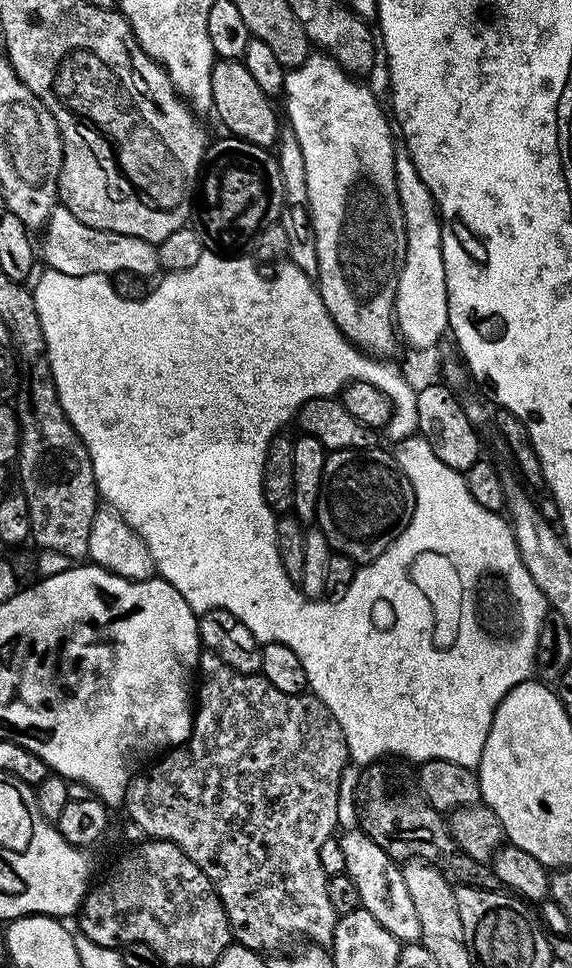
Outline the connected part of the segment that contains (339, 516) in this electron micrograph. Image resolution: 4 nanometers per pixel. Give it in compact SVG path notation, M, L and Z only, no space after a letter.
M380 446L329 451L318 497L320 513L315 523L324 532L333 553L341 552L363 566L385 552L396 536L410 504L409 492L408 479L396 469L391 451L383 452Z

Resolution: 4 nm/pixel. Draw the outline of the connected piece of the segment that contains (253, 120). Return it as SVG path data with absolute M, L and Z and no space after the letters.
M217 59L216 64L214 67L212 67L212 73L210 74L210 90L212 91L212 107L214 109L214 116L217 116L218 119L221 120L222 123L224 123L224 132L231 134L233 136L237 136L240 140L245 140L246 142L250 142L254 146L262 146L263 148L267 148L269 150L275 149L276 139L280 136L280 120L282 124L282 116L280 113L280 116L278 113L276 113L276 108L274 105L272 105L272 100L270 97L267 96L266 93L264 93L264 88L262 85L260 85L260 80L258 77L255 76L254 73L251 72L250 69L247 68L246 65L244 65L245 61L243 59L239 60L222 60Z

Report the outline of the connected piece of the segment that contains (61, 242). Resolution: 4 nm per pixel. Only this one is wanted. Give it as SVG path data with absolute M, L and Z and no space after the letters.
M57 206L50 213L48 222L42 228L44 234L44 260L49 269L71 276L107 276L115 277L115 272L133 272L136 276L152 276L156 268L161 267L157 245L146 242L130 234L114 234L110 230L94 230L94 226L86 226L86 222L78 222L74 214L63 206Z

